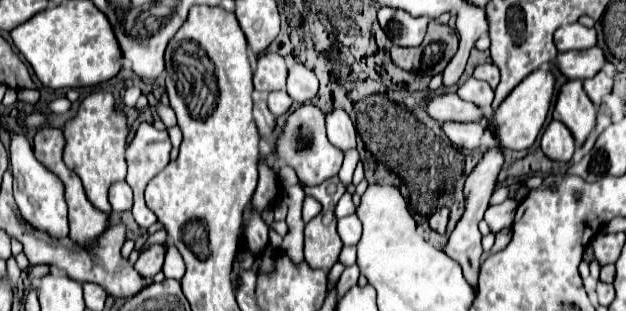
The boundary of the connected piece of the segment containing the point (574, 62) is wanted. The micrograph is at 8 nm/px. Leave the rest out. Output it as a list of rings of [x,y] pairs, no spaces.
[[[599,46],[587,50],[571,50],[565,54],[557,54],[557,68],[569,80],[585,80],[593,78],[605,66],[605,54]]]

